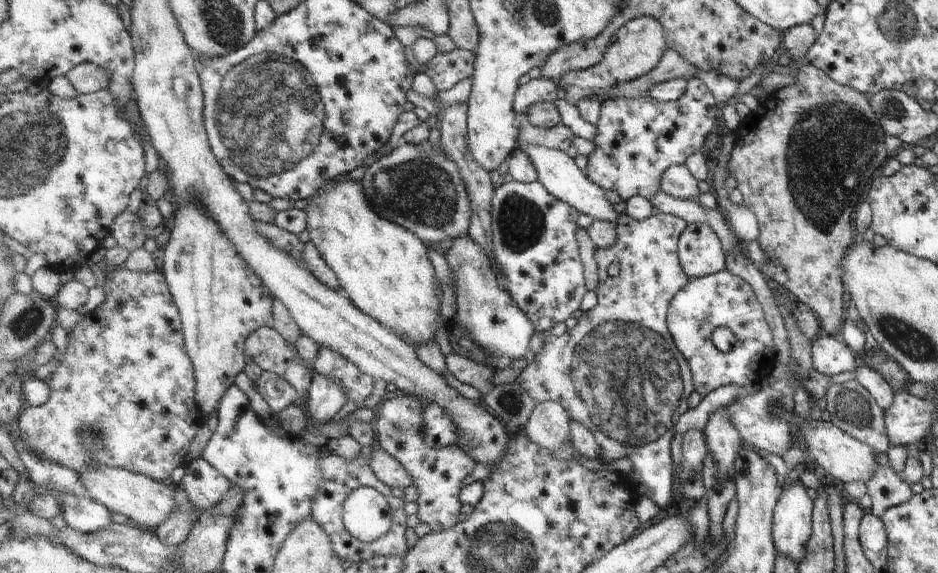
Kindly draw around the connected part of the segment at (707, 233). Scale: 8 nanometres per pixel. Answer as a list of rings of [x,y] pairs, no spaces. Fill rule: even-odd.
[[[705,223],[689,225],[680,237],[677,252],[689,278],[706,277],[725,268],[719,241],[717,234]]]

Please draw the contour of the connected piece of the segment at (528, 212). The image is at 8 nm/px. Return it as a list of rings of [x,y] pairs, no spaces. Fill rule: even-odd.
[[[513,180],[500,185],[494,192],[491,212],[494,258],[505,278],[505,290],[533,321],[536,332],[547,334],[555,324],[567,320],[581,308],[581,302],[588,291],[584,261],[580,253],[583,238],[577,232],[580,212],[551,194],[540,180],[532,183]]]

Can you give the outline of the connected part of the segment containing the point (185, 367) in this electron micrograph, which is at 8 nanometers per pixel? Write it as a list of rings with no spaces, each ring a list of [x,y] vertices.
[[[107,269],[103,281],[105,287],[110,287],[104,302],[93,311],[88,313],[83,320],[67,332],[67,346],[62,367],[57,368],[48,383],[51,388],[50,399],[41,407],[27,406],[18,417],[18,436],[25,443],[26,449],[33,457],[43,457],[49,462],[62,467],[70,468],[78,475],[82,474],[83,468],[89,464],[101,464],[108,467],[128,470],[139,473],[161,482],[168,482],[179,466],[185,466],[185,456],[189,452],[189,446],[193,438],[197,436],[201,428],[200,407],[196,401],[196,374],[192,358],[189,358],[185,350],[183,322],[180,310],[174,302],[174,296],[169,290],[168,282],[163,270],[154,271],[129,271],[126,269]]]

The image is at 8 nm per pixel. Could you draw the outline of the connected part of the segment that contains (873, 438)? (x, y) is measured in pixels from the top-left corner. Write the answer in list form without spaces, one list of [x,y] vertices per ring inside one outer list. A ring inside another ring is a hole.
[[[855,379],[845,381],[843,383],[829,384],[826,388],[826,410],[830,414],[830,423],[853,437],[859,442],[865,443],[870,446],[875,452],[886,452],[888,449],[888,440],[884,433],[884,410],[877,406],[877,403],[873,400],[873,397],[863,388]]]

